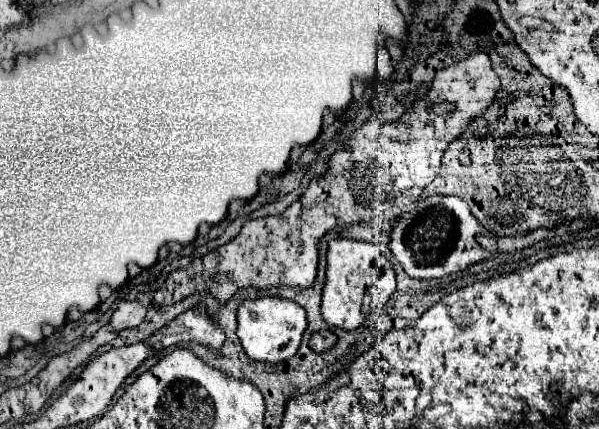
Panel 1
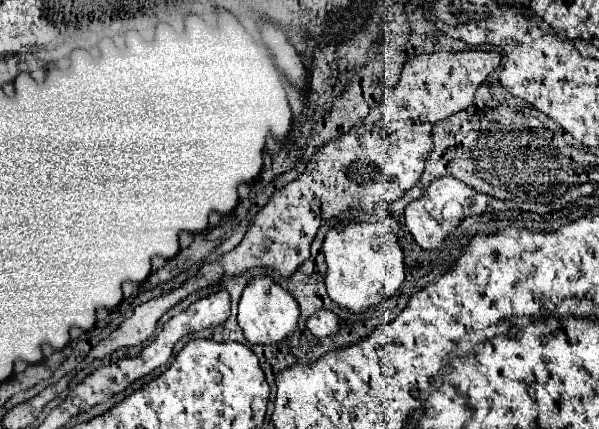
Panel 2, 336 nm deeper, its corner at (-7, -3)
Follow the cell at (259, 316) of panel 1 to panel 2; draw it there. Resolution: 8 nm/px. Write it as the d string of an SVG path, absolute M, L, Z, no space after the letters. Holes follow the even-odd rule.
M269 276L255 278L243 290L243 296L239 300L237 322L249 344L281 344L297 328L299 304L287 290L275 284Z

